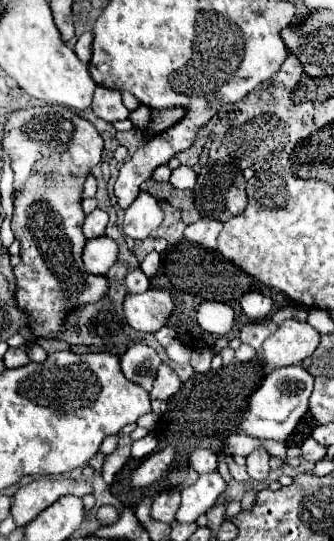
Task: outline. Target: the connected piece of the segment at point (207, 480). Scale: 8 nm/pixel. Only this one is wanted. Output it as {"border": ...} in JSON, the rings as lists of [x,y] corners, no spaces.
{"border":[[[219,470],[209,474],[199,474],[193,486],[181,490],[183,500],[177,512],[177,522],[195,522],[217,502],[217,498],[225,492],[225,488],[227,488],[227,482],[219,474]]]}

